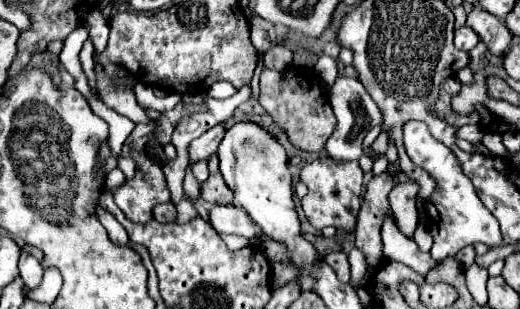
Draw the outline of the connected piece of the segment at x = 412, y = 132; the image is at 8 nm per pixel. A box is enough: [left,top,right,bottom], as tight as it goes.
[403,120,503,262]

